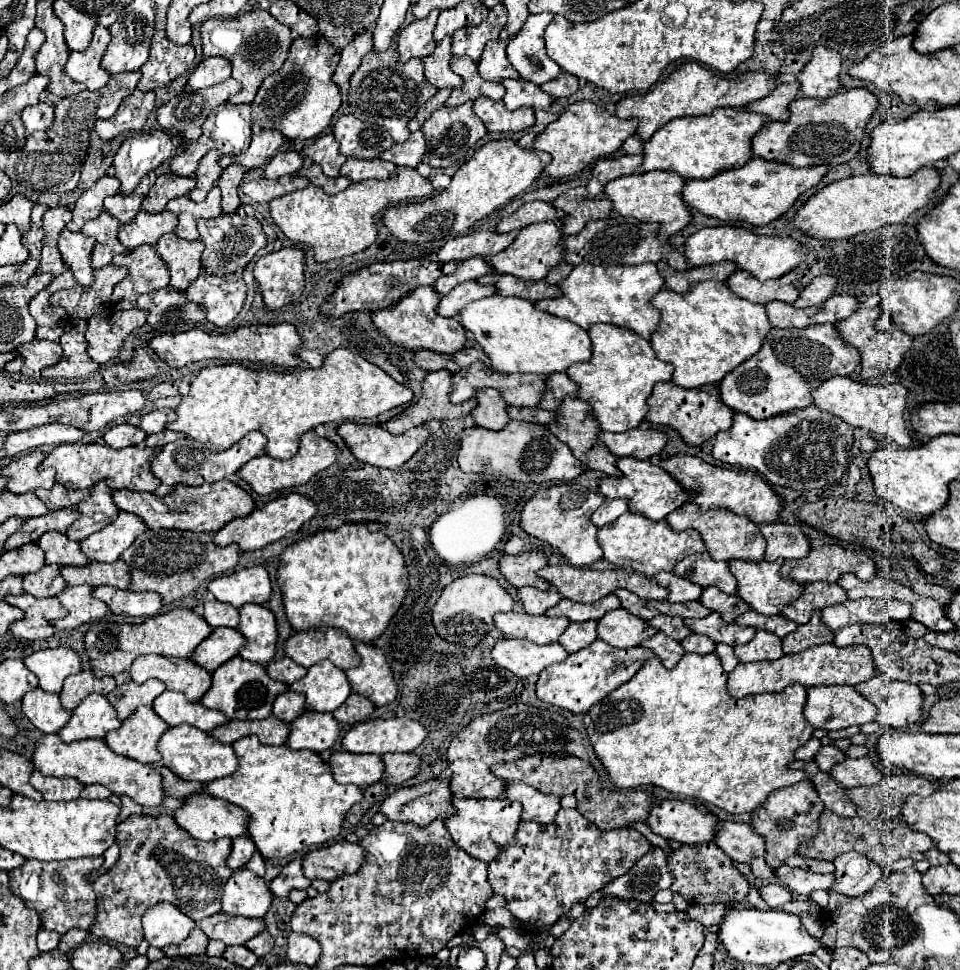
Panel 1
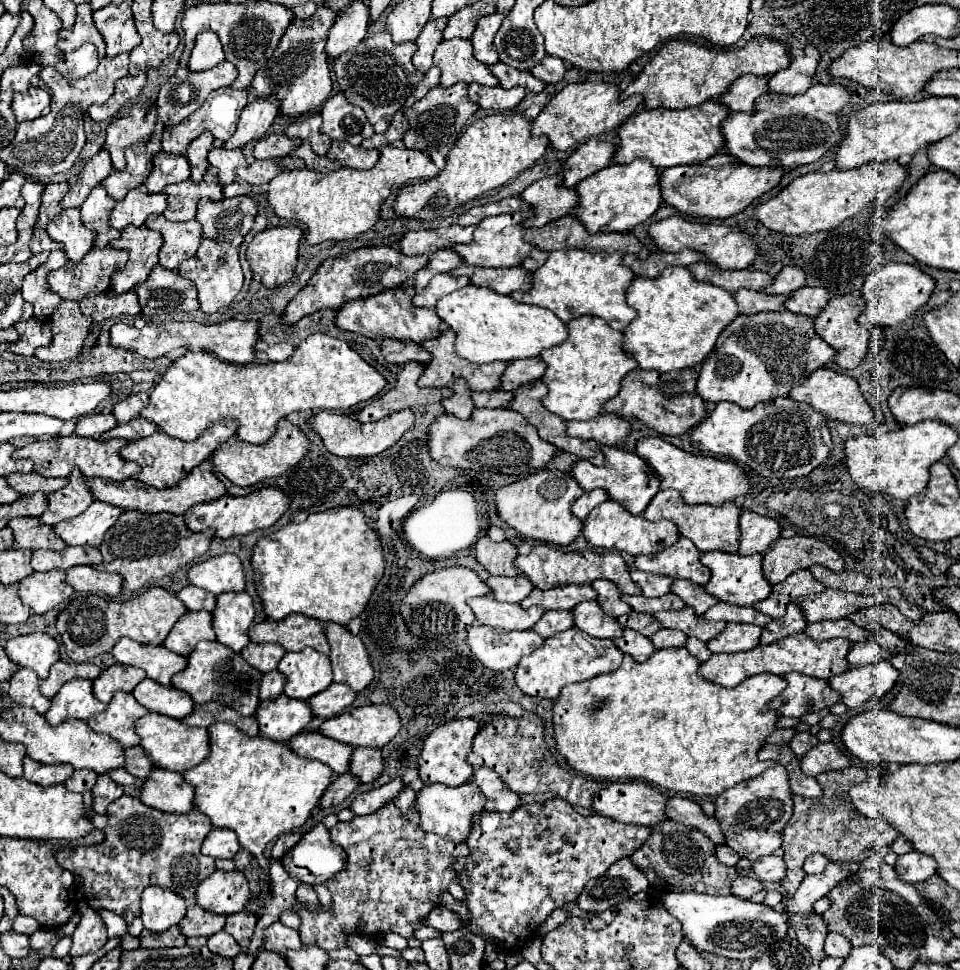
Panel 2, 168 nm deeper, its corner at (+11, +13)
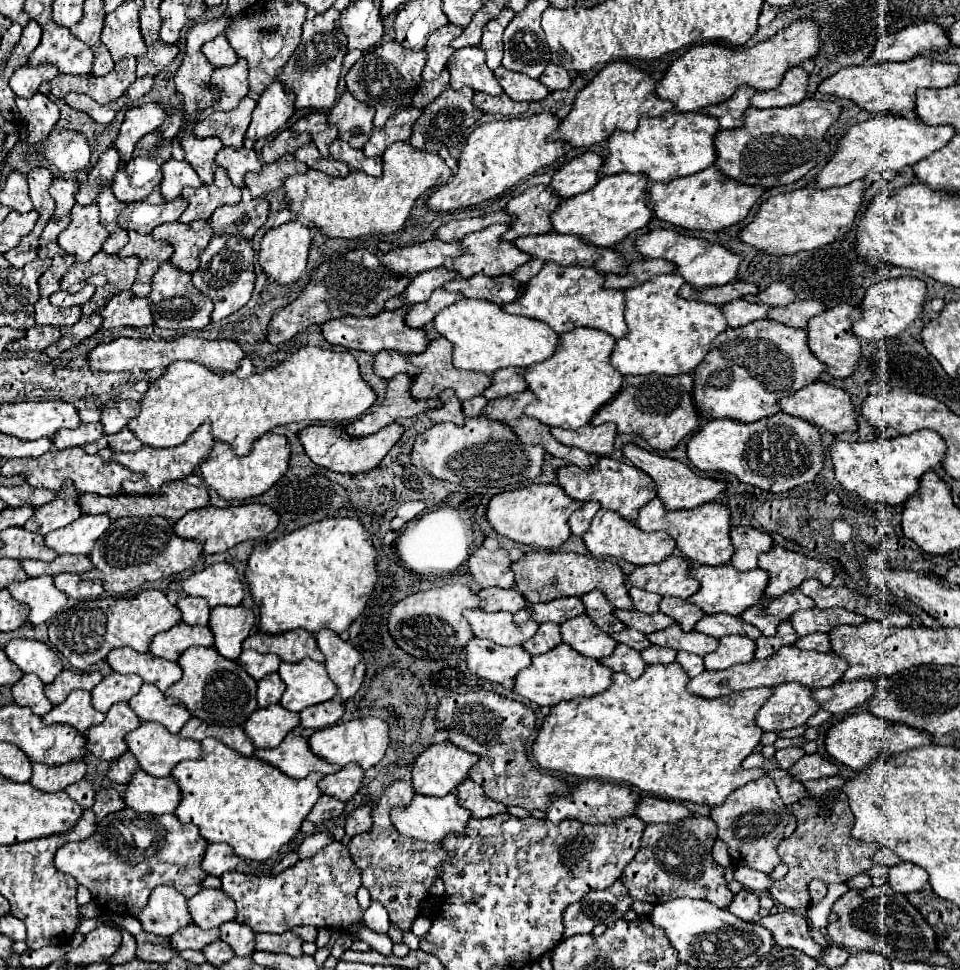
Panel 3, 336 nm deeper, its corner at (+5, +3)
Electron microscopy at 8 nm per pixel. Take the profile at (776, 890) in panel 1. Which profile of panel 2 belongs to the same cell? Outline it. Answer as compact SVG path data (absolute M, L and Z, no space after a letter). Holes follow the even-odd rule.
M740 876L732 882L732 894L742 900L748 900L752 894L756 894L760 890L762 890L762 884L752 876Z

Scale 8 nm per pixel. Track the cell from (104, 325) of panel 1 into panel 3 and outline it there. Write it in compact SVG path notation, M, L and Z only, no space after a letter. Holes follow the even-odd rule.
M130 290L114 294L104 308L98 310L98 314L104 318L104 328L116 328L116 326L150 326L152 324L152 312L150 312L150 300L138 298Z

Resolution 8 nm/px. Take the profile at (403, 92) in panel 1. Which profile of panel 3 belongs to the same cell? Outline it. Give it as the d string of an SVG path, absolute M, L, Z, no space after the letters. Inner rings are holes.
M394 40L394 42L378 44L370 50L366 50L364 56L360 60L356 60L356 64L348 70L348 74L344 78L346 80L346 90L350 94L354 94L354 98L358 98L362 104L376 110L374 128L384 128L386 120L394 112L412 106L412 98L418 92L418 86L422 82L420 72L426 64L426 58L428 58L428 54L424 50L412 52L412 50L402 48Z

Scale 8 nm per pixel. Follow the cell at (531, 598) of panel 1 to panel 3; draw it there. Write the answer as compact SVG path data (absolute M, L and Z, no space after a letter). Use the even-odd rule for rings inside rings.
M486 588L486 590L480 590L478 596L482 598L482 610L486 610L486 612L508 610L514 614L514 612L522 610L522 606L526 606L526 598L516 588L508 588L508 590Z

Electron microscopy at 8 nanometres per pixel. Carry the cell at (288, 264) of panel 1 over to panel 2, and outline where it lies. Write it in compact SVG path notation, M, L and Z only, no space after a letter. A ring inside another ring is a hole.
M274 226L258 232L246 250L246 260L266 288L286 284L298 264L298 244L302 230L298 226Z

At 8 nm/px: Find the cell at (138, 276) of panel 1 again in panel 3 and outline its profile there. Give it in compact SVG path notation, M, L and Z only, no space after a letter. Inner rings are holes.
M128 232L130 242L118 252L120 256L138 256L142 260L136 282L132 284L132 292L136 296L148 296L150 294L150 282L154 272L172 256L172 246L164 240L154 240L152 234L138 234L138 232Z

